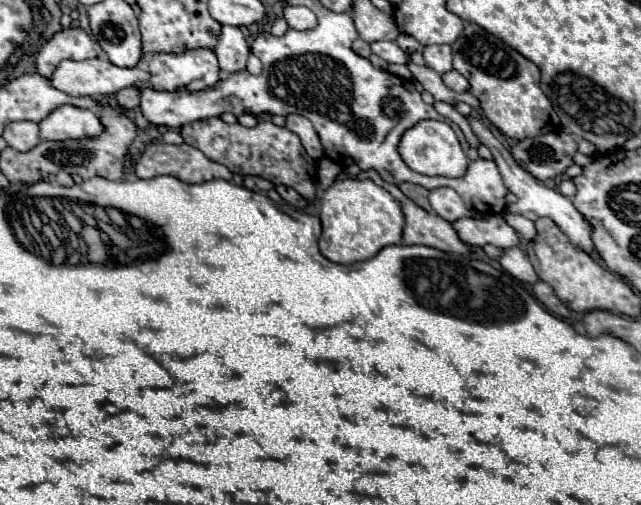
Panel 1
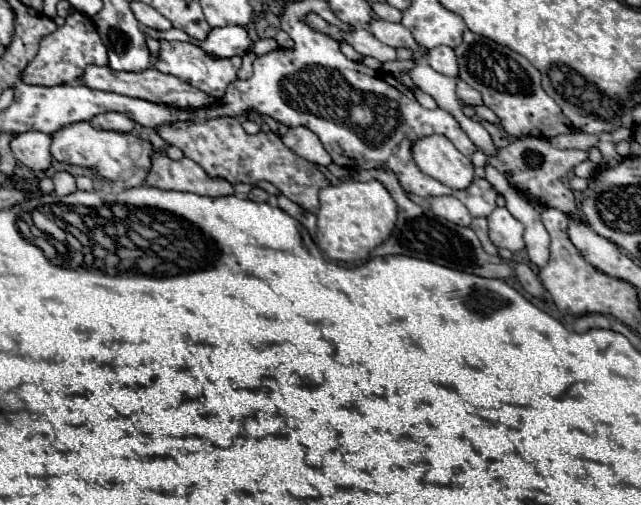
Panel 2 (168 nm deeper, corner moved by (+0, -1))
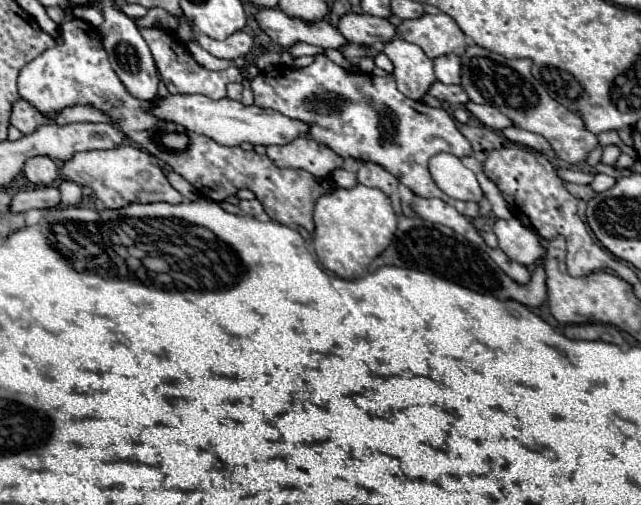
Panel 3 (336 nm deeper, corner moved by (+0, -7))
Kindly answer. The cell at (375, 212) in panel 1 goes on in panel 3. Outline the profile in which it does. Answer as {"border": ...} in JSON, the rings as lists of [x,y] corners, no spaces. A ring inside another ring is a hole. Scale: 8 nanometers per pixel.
{"border":[[[356,184],[354,188],[336,188],[318,198],[314,208],[316,256],[324,268],[336,272],[340,278],[362,276],[368,264],[392,242],[396,222],[390,198],[382,190],[364,184]]]}

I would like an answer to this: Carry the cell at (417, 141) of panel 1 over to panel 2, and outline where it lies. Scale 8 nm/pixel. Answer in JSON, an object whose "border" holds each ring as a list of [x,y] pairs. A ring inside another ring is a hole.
{"border":[[[426,136],[412,148],[418,168],[454,190],[464,190],[474,180],[474,166],[444,136]]]}

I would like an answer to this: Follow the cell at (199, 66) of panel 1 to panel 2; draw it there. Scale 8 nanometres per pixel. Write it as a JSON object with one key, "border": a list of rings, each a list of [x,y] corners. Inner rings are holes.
{"border":[[[160,40],[160,58],[154,60],[154,68],[158,68],[164,74],[172,74],[196,88],[200,88],[202,92],[210,94],[210,96],[218,96],[222,98],[226,92],[226,86],[230,82],[236,80],[236,72],[241,67],[242,58],[234,56],[232,58],[222,58],[222,60],[210,60],[206,56],[206,52],[194,44],[188,42],[168,42],[168,40]]]}

